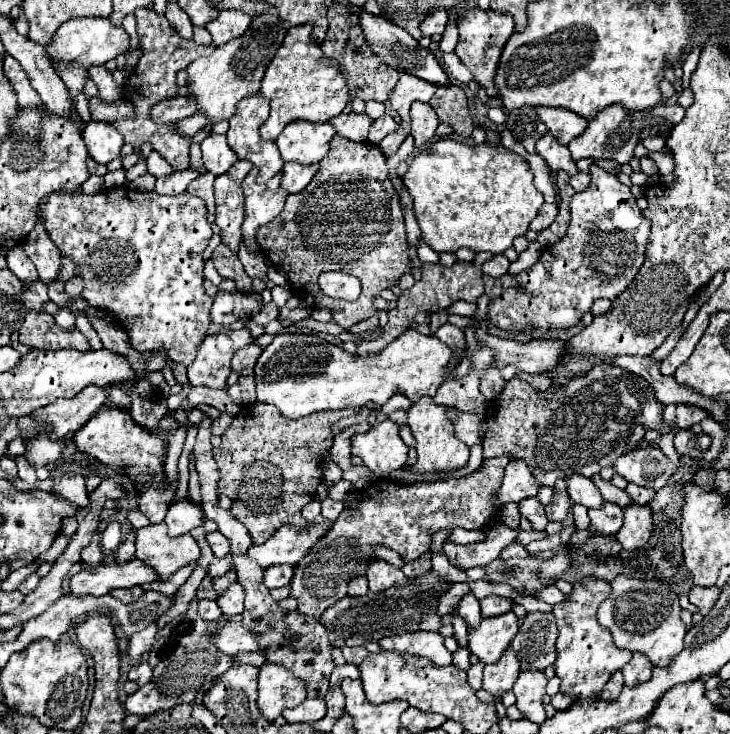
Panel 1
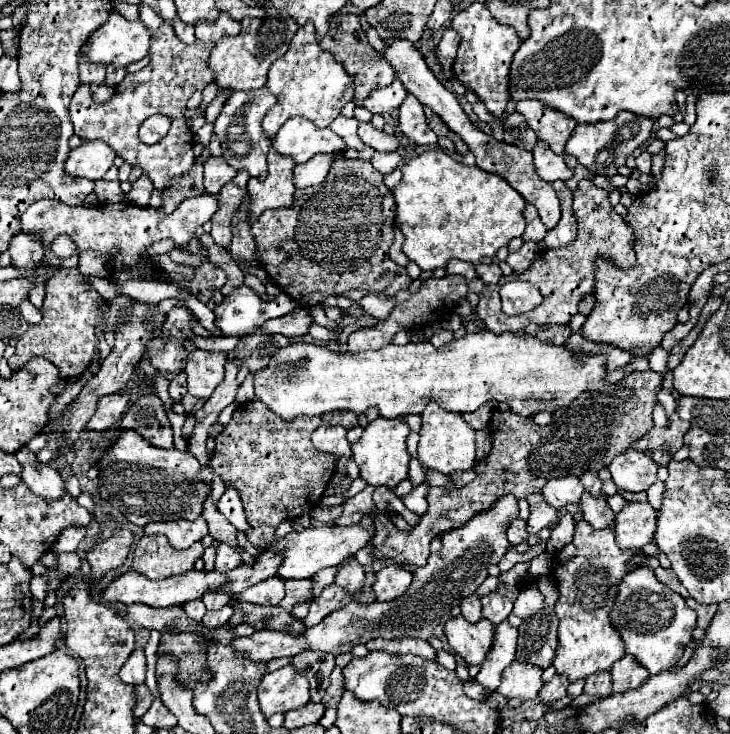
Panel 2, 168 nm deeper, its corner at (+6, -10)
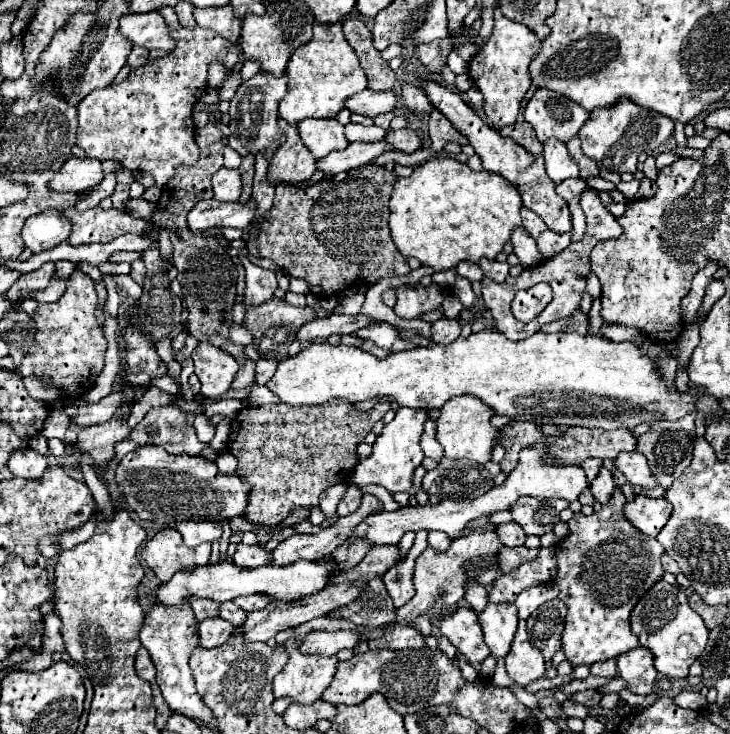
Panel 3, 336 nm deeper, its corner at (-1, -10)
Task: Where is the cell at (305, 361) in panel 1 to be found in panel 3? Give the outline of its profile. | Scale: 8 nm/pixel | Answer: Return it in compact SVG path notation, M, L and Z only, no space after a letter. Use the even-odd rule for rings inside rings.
M499 331L471 333L467 339L459 337L451 345L417 347L411 351L389 353L379 359L359 347L311 343L301 349L295 357L287 357L279 363L275 375L267 387L287 405L321 405L329 399L345 399L349 403L361 403L367 399L389 397L399 407L411 409L439 409L449 397L473 395L481 399L497 415L507 415L517 421L531 421L537 425L583 425L601 429L619 429L647 421L655 411L663 411L667 419L679 419L685 411L695 411L695 399L701 391L689 389L687 393L669 391L657 373L657 365L651 357L643 355L639 345L623 341L615 343L599 335L577 335L577 333L541 333L511 341Z

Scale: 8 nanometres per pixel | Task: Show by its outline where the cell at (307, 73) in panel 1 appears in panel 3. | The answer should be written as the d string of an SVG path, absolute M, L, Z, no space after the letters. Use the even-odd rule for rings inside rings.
M313 23L313 37L309 43L299 47L285 69L287 75L287 93L279 103L279 117L291 125L297 125L301 119L333 119L345 107L345 101L367 87L367 77L359 67L355 51L345 41L341 23L321 25Z

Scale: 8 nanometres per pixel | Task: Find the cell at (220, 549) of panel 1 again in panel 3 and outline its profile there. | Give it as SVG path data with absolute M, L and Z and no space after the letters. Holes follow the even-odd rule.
M237 543L237 551L231 557L231 561L239 567L259 567L259 565L267 565L271 559L269 551L265 551L259 545L245 545L245 543Z

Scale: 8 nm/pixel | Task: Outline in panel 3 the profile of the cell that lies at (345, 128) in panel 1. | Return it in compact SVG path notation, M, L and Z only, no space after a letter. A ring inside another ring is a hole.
M411 129L387 131L387 135L385 135L385 141L387 141L387 143L391 143L395 149L399 149L399 151L405 151L405 153L413 153L415 149L419 149L419 147L421 147L417 133L415 133L415 131L411 131Z

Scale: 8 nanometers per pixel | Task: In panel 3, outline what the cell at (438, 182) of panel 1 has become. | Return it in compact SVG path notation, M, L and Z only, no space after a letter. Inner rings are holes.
M437 157L415 167L411 177L397 181L389 205L389 227L401 255L415 257L421 265L427 265L435 271L443 271L455 269L459 261L479 263L483 257L495 259L503 251L503 245L511 239L513 229L521 227L521 207L523 203L517 189L497 173L473 171L457 159Z

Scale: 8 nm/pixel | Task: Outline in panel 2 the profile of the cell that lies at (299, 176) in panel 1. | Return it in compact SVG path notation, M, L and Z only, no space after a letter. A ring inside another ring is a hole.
M346 149L342 151L334 151L334 153L320 153L320 155L314 155L308 163L302 163L302 165L296 165L294 167L294 185L298 189L302 187L310 187L310 185L318 185L326 179L332 163L344 155Z

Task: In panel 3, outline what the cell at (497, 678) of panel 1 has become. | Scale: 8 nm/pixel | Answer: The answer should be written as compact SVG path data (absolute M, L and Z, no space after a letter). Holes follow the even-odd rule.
M489 603L483 613L479 613L479 621L485 633L485 643L491 649L495 659L505 659L511 651L511 643L517 633L517 607L515 603L493 605Z

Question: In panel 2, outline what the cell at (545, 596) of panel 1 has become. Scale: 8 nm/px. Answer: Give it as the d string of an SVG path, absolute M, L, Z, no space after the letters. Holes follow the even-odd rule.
M530 585L530 587L524 587L518 595L518 599L514 601L514 615L526 619L530 615L534 615L536 611L540 611L544 607L544 595L538 591L538 587Z

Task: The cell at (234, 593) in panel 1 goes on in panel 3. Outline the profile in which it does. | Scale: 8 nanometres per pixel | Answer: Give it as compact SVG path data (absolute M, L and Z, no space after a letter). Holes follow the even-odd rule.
M209 617L199 623L199 645L217 647L227 641L233 631L233 625L221 617Z

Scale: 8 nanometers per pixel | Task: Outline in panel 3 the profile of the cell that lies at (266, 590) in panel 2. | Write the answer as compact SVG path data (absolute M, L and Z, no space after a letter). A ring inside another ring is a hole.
M255 593L255 595L249 595L249 597L239 597L239 599L235 599L235 605L241 607L243 611L265 609L269 603L271 603L271 599L269 599L267 595L261 595L261 593Z

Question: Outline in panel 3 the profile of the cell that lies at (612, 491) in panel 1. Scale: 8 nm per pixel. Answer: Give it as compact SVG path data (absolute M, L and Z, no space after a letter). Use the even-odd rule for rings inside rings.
M587 459L581 467L585 469L585 473L587 473L587 479L589 479L589 483L599 475L599 469L601 469L601 465L603 465L603 461L601 459Z

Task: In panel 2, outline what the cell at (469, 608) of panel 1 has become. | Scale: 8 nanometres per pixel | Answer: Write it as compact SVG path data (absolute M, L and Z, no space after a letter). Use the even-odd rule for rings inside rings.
M474 593L462 599L460 609L462 609L462 615L464 615L470 623L476 623L476 621L482 617L482 603L480 603L480 597L474 595Z

